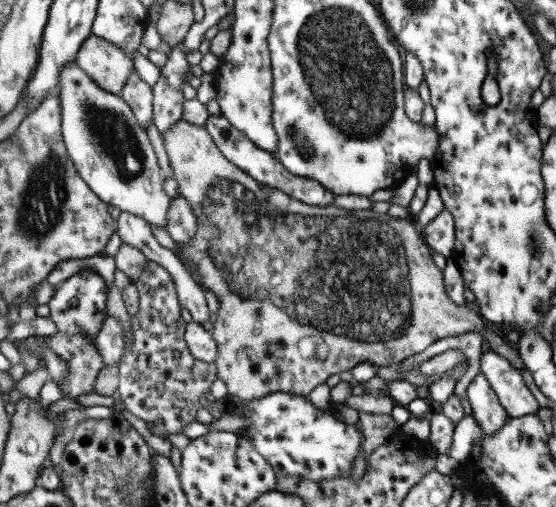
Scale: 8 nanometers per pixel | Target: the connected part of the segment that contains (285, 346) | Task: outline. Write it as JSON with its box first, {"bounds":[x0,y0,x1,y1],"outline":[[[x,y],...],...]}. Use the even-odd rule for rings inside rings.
{"bounds":[160,119,488,401],"outline":[[[182,119],[175,122],[174,125],[168,126],[167,130],[160,134],[160,137],[168,158],[171,175],[178,186],[178,194],[189,203],[196,218],[194,237],[187,245],[177,246],[178,251],[175,256],[179,253],[181,257],[187,258],[195,265],[202,288],[205,291],[211,290],[219,302],[219,309],[217,316],[215,316],[216,321],[213,323],[210,333],[217,347],[217,356],[214,362],[216,376],[224,382],[227,395],[237,396],[242,401],[258,399],[266,394],[276,392],[306,396],[310,390],[323,383],[330,374],[349,371],[361,362],[377,364],[379,367],[393,367],[403,359],[423,352],[427,346],[440,338],[471,331],[483,332],[488,326],[473,306],[468,304],[457,306],[447,296],[443,286],[442,272],[435,267],[431,260],[432,252],[424,243],[424,239],[418,235],[416,223],[412,219],[395,219],[387,213],[375,212],[372,209],[350,211],[333,205],[311,206],[293,200],[280,190],[259,184],[248,173],[239,170],[219,152],[205,127],[189,124]],[[261,252],[265,252],[265,256],[269,256],[269,260],[255,259],[255,254],[259,256]],[[279,258],[285,264],[283,268],[287,274],[281,270],[283,278],[279,278],[279,282],[269,282],[268,278],[276,266],[269,266],[268,263],[279,260]]]}

